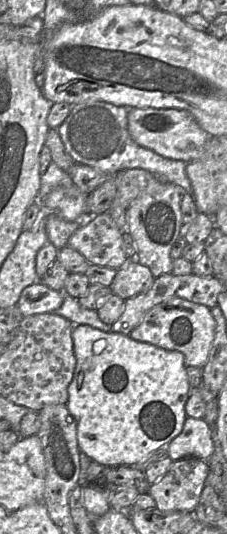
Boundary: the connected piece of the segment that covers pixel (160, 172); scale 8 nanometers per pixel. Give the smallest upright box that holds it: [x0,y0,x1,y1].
[57,100,192,195]

